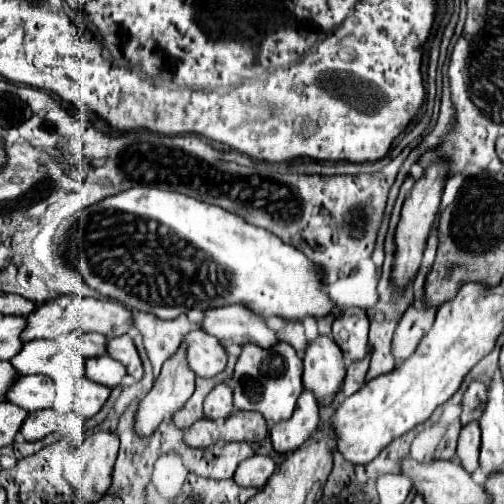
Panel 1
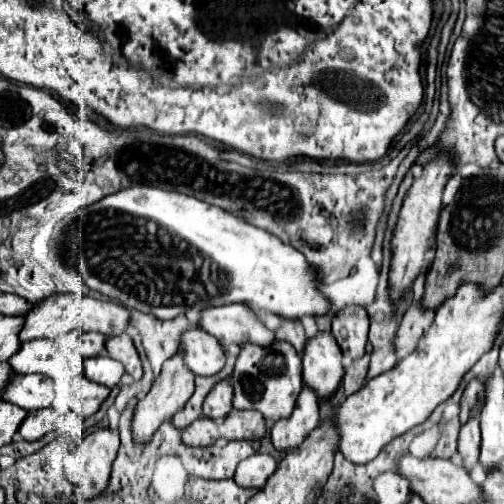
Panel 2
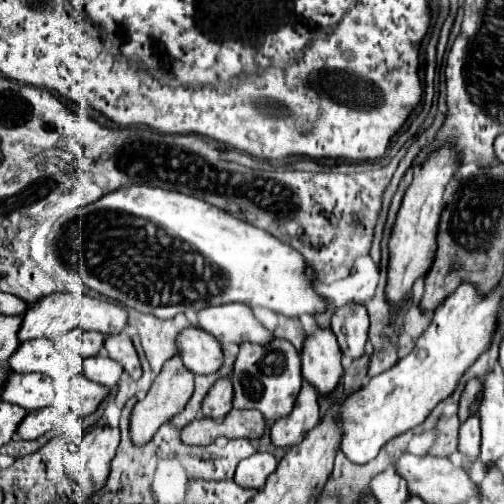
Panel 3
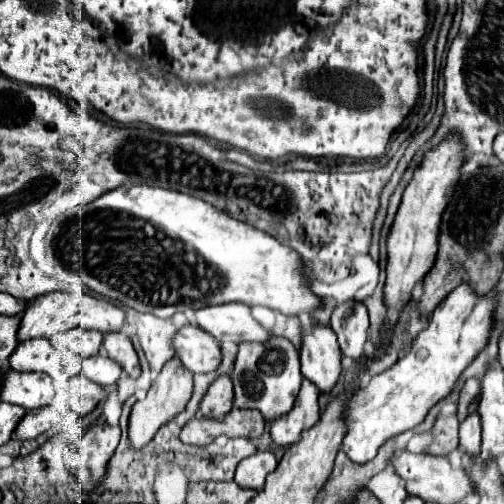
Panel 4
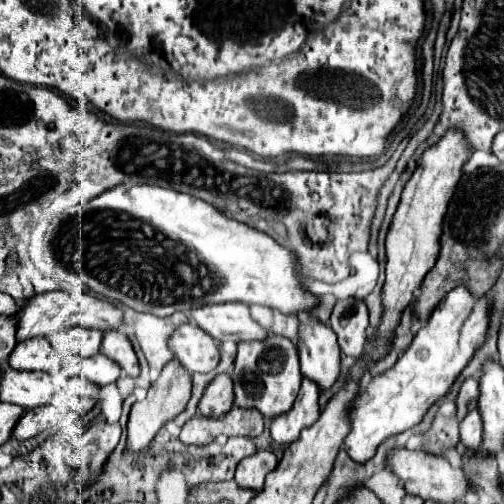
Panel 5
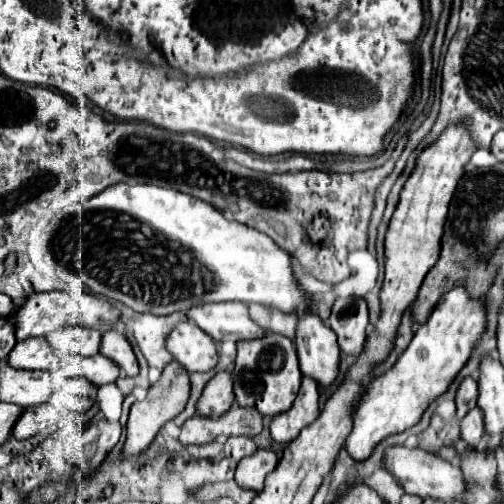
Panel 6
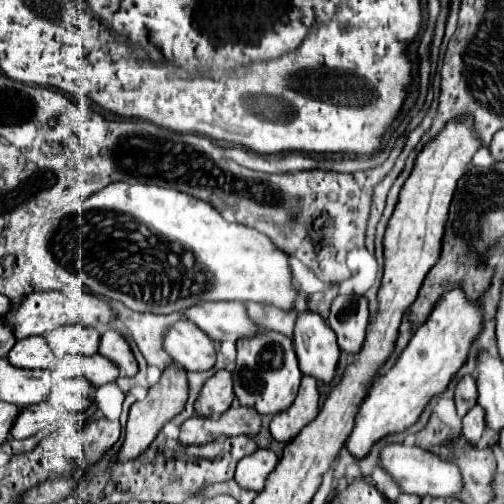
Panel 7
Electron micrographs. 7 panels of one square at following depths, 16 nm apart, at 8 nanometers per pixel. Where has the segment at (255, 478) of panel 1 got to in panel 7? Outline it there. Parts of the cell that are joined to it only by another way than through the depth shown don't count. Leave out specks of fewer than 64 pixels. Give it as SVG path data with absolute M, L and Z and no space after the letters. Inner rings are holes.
M256 450L254 454L242 458L236 466L234 480L248 490L260 492L264 488L266 476L276 468L278 456L272 450Z

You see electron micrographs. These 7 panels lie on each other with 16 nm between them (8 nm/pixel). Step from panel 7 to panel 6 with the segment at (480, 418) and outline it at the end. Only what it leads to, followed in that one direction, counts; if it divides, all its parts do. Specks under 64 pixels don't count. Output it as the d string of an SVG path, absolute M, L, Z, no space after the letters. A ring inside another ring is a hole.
M480 408L470 410L464 420L460 422L460 440L464 442L464 446L468 446L470 450L478 450L480 440L484 434L484 422L482 422L482 412Z

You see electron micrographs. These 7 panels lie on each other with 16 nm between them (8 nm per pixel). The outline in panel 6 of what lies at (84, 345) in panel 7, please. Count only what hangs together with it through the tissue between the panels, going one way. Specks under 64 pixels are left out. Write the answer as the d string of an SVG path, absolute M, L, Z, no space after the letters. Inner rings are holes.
M64 328L60 332L52 332L52 336L46 336L46 340L52 344L56 352L72 352L80 356L94 356L100 350L102 332L92 328Z

